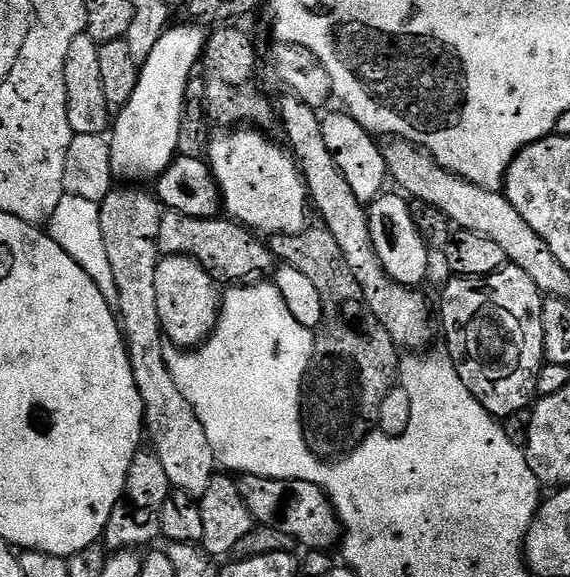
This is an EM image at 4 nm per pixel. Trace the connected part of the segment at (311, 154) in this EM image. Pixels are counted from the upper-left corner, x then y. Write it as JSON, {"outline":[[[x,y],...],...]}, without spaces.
{"outline":[[[283,95],[283,98],[277,101],[277,117],[278,120],[279,117],[283,120],[283,133],[287,136],[288,141],[286,141],[286,144],[299,166],[304,183],[307,184],[310,204],[313,206],[314,212],[316,209],[323,216],[322,224],[331,232],[333,239],[337,239],[337,247],[341,247],[341,251],[345,251],[349,271],[353,271],[353,279],[357,279],[357,283],[367,300],[369,311],[373,311],[373,315],[379,320],[381,327],[385,327],[385,331],[389,331],[393,343],[399,346],[400,350],[426,350],[423,348],[431,341],[432,310],[431,313],[427,310],[427,301],[419,294],[419,291],[405,285],[396,285],[394,281],[387,278],[387,272],[381,267],[381,263],[373,251],[364,202],[359,201],[357,195],[353,195],[353,190],[349,187],[345,175],[341,175],[341,171],[337,171],[337,163],[333,163],[333,155],[329,155],[329,147],[325,147],[325,135],[323,134],[323,122],[320,114],[316,110],[310,109],[305,103],[301,103],[301,99]]]}

